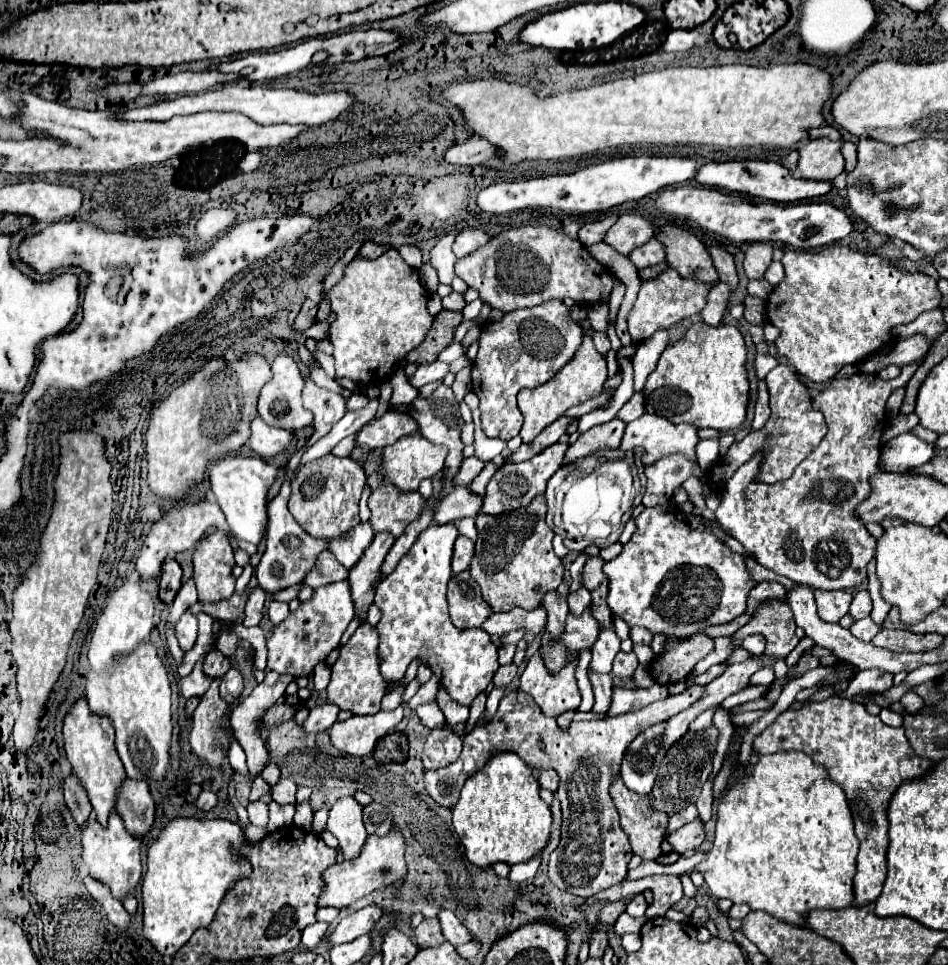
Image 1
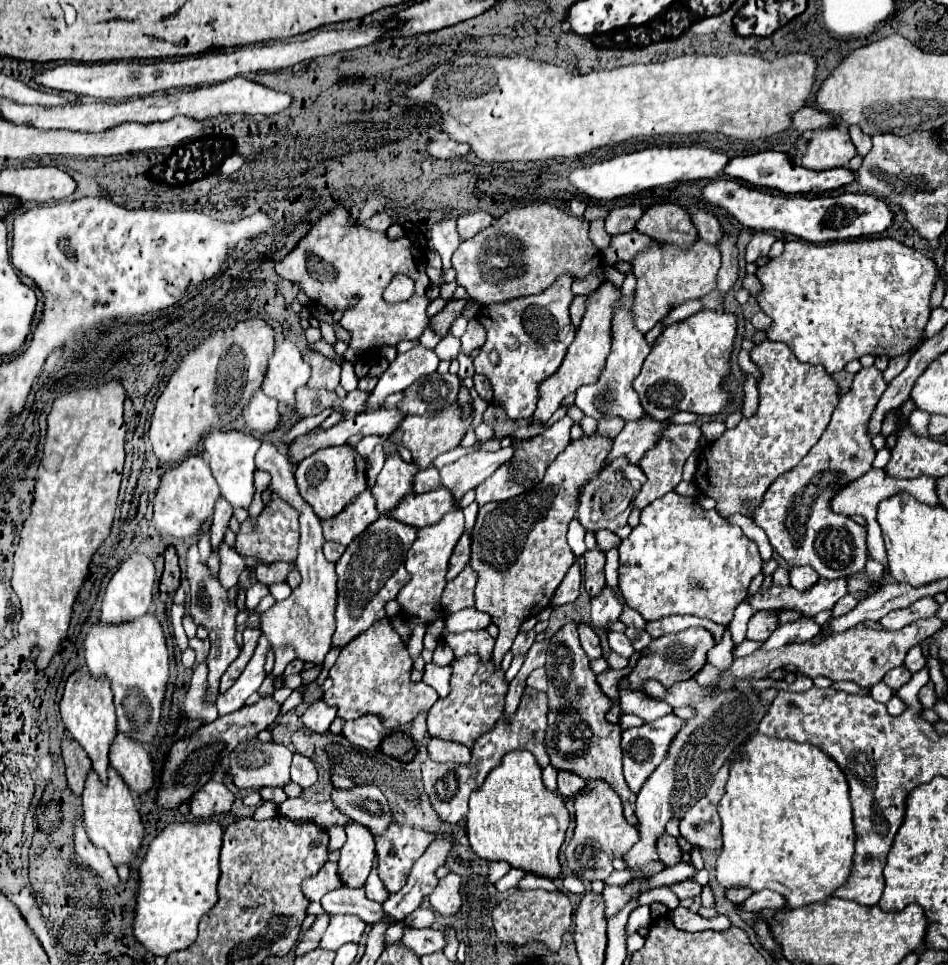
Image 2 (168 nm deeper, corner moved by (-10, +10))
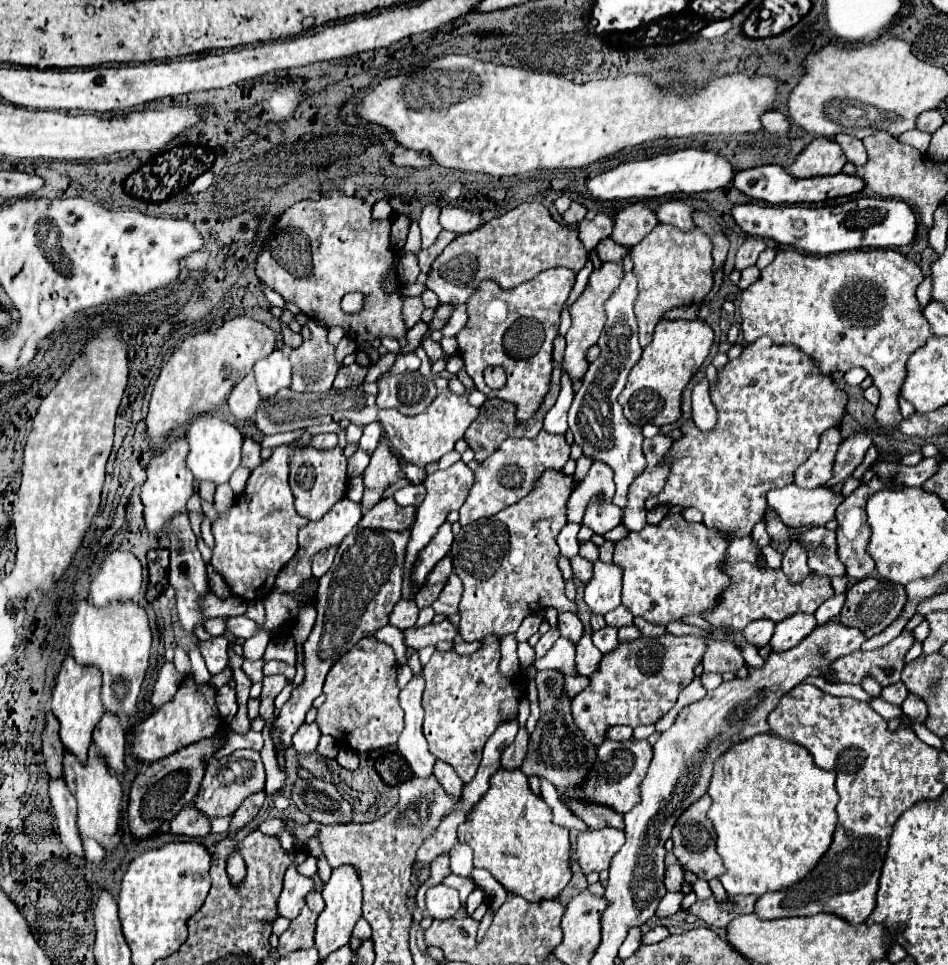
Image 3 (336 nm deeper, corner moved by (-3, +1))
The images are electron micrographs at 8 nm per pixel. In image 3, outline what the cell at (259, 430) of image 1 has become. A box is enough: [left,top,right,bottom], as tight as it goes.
[227,373,261,421]

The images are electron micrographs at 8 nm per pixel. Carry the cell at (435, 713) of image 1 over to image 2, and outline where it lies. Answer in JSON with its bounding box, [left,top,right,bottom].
[322,618,440,730]

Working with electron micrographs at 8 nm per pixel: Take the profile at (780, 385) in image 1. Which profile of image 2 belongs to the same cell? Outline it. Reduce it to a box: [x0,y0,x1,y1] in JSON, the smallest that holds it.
[694,340,838,516]

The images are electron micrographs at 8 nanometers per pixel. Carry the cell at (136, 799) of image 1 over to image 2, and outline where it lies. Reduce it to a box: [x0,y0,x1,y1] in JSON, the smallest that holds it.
[110,732,154,798]

